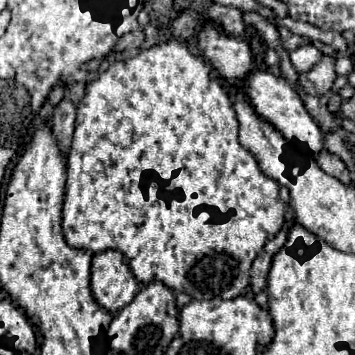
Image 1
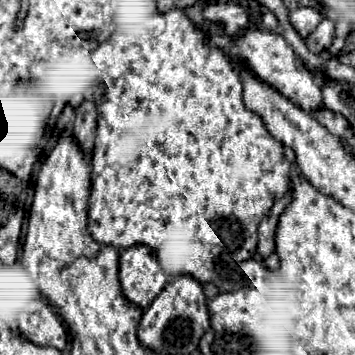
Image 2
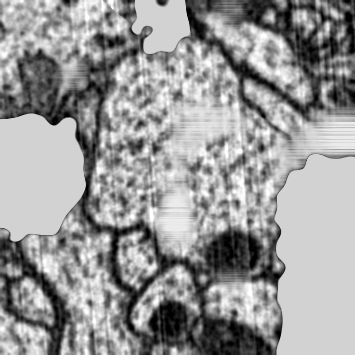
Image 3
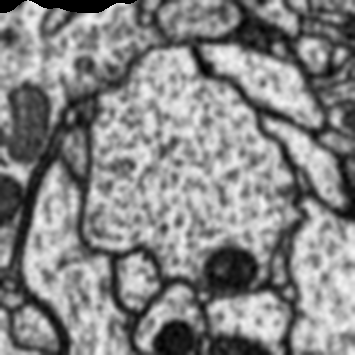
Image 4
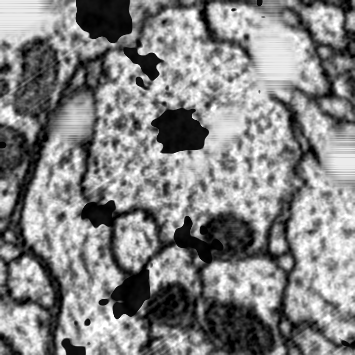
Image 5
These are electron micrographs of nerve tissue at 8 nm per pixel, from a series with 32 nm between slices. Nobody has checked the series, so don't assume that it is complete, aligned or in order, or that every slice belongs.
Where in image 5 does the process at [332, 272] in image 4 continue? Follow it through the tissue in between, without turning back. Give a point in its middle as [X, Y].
[350, 255]

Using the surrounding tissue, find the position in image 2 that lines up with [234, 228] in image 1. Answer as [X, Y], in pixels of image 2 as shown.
[241, 191]

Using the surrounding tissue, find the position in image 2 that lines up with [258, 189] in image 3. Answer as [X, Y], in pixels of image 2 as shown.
[239, 173]

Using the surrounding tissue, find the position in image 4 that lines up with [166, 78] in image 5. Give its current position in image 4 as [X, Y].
[158, 118]

